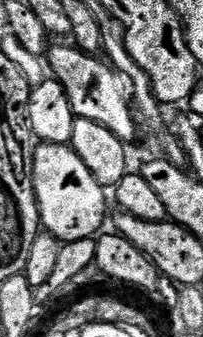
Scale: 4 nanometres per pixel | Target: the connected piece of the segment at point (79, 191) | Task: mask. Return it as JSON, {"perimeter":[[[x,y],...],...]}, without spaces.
{"perimeter":[[[38,144],[34,154],[34,191],[38,201],[38,211],[42,217],[41,229],[47,234],[56,236],[59,242],[71,242],[72,240],[84,240],[94,238],[103,229],[102,221],[106,218],[107,191],[88,172],[88,164],[80,160],[80,156],[69,145],[51,146]]]}

